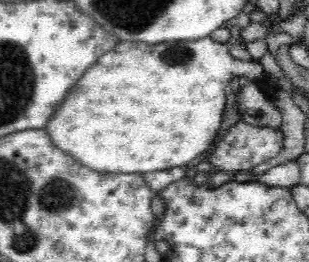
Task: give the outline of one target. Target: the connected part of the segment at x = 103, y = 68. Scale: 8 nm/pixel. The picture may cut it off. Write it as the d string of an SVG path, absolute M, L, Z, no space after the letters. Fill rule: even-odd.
M210 35L198 40L166 41L166 43L157 45L147 45L143 42L126 43L119 41L113 51L105 53L93 67L87 69L87 73L79 79L77 87L69 91L67 99L61 103L61 107L55 111L53 119L44 128L49 133L49 137L51 137L51 141L53 141L55 147L63 149L65 153L73 155L75 160L99 173L136 173L143 175L147 172L171 169L171 167L184 168L183 165L187 165L189 161L193 161L195 157L199 157L201 153L205 153L207 151L207 145L211 145L211 141L215 139L215 133L221 127L223 109L225 109L225 97L227 97L225 87L231 83L231 79L235 75L237 77L256 77L259 72L262 72L262 66L259 62L233 58L229 52L229 46L213 41Z

